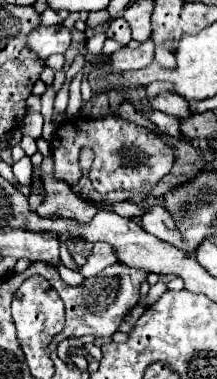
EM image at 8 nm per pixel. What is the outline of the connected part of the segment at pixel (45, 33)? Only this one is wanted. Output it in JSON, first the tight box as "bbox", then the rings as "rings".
{"bbox":[27,26,71,60],"rings":[[[39,26],[27,36],[27,50],[39,60],[47,60],[51,54],[63,54],[69,42],[71,32],[65,26]]]}

